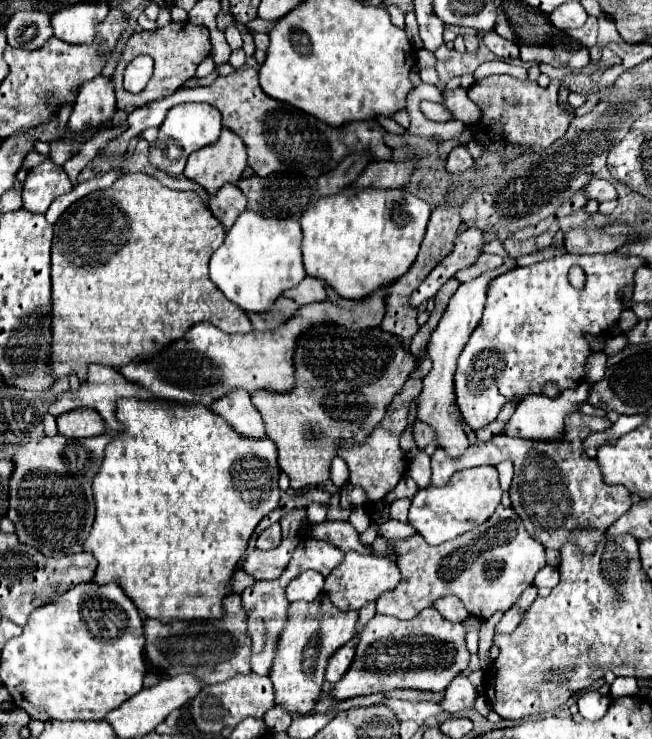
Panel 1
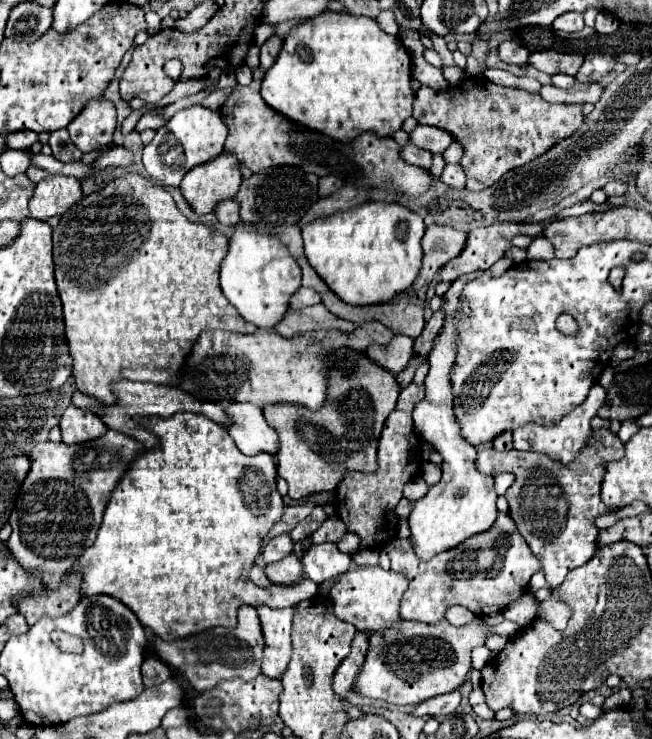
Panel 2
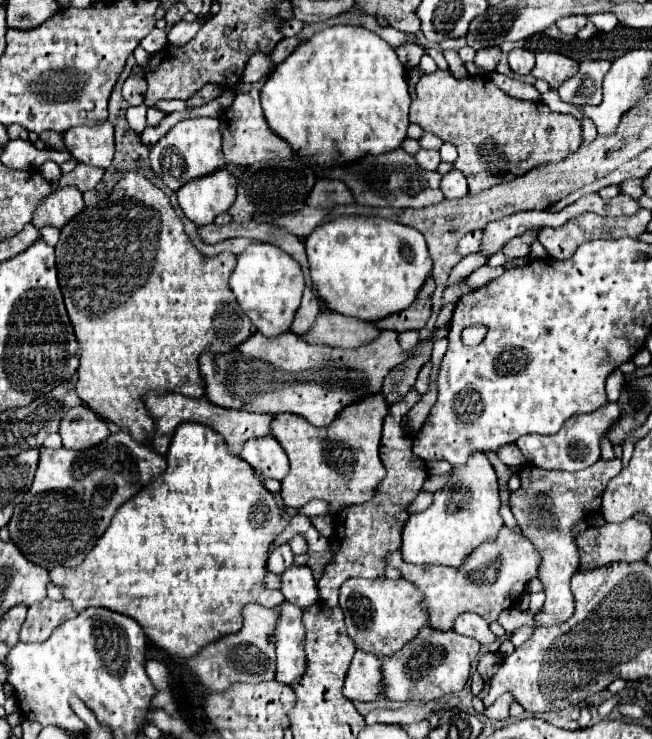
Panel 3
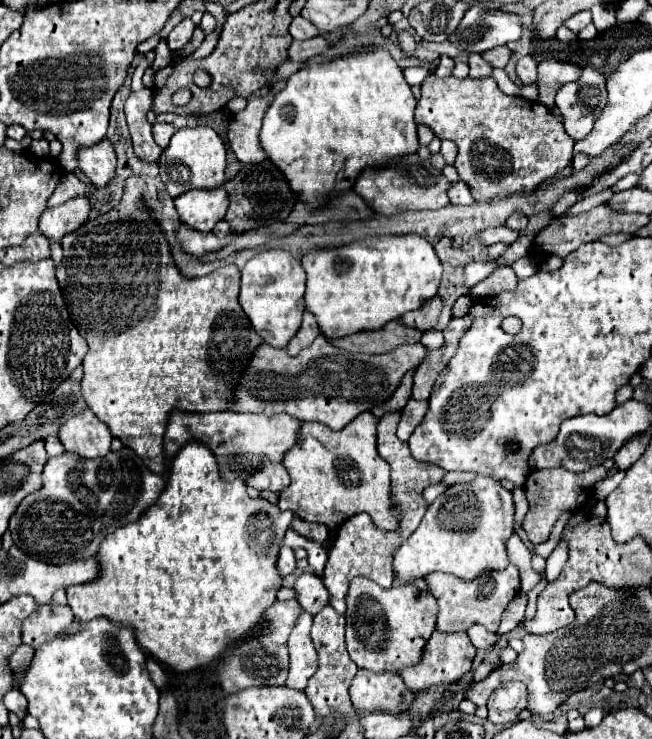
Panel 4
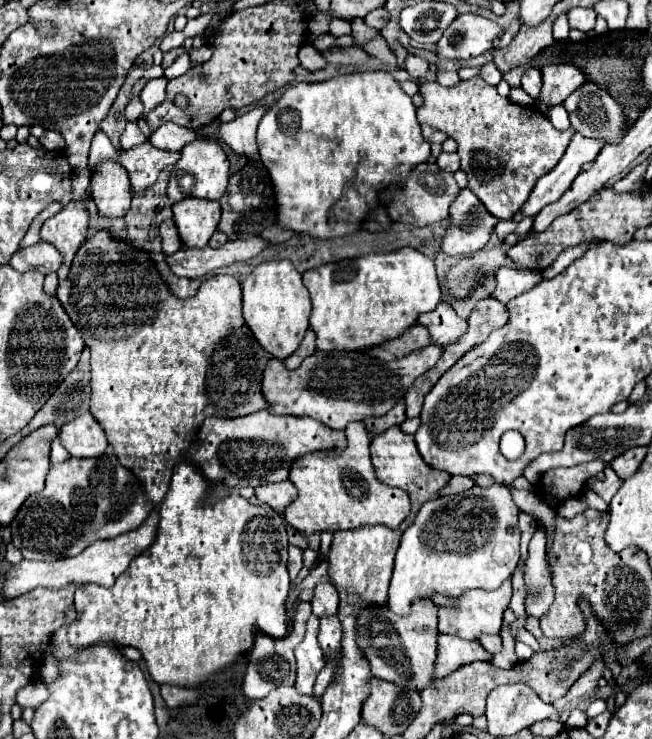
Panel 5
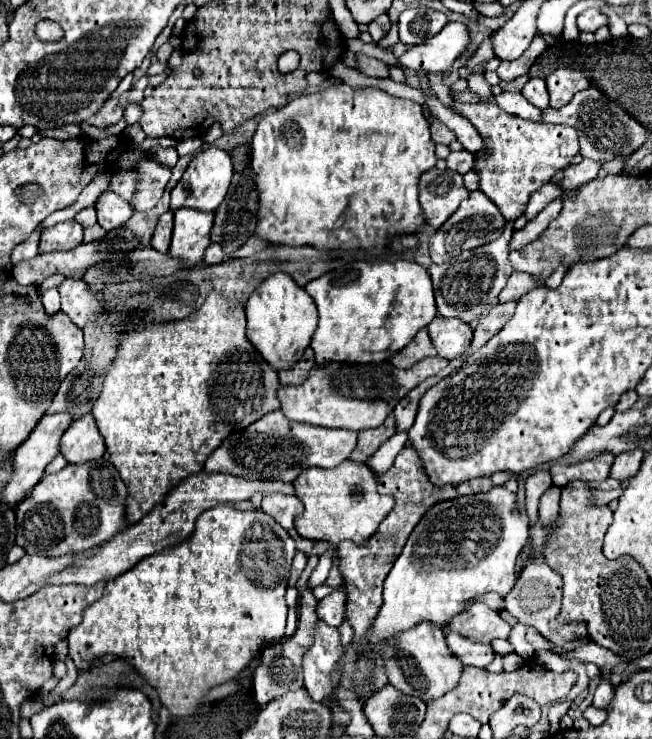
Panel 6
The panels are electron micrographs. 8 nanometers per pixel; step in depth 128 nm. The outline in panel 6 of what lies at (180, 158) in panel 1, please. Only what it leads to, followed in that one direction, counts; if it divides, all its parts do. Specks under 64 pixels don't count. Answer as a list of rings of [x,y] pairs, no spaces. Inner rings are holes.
[[[210,146],[208,150],[200,152],[188,166],[188,170],[184,172],[182,180],[176,184],[176,188],[172,190],[172,202],[170,202],[170,208],[172,210],[178,210],[178,208],[194,208],[194,210],[200,210],[200,212],[214,212],[220,202],[224,200],[228,188],[230,188],[230,182],[232,182],[232,160],[230,160],[230,154],[220,150],[220,148],[214,148]]]

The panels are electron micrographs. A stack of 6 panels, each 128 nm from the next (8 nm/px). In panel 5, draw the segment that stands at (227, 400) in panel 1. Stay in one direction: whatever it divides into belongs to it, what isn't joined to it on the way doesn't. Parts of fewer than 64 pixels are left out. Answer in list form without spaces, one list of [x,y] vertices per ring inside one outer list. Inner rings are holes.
[[[280,482],[280,484],[266,484],[266,486],[260,486],[256,488],[256,498],[270,506],[272,510],[276,510],[280,516],[284,516],[284,510],[290,502],[296,500],[296,488],[292,482]]]

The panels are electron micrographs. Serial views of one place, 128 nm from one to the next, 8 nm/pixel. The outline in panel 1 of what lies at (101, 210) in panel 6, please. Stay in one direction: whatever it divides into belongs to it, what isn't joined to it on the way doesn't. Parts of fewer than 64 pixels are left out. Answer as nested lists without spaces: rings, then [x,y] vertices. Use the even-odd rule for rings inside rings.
[[[96,76],[96,80],[84,82],[68,122],[70,130],[74,134],[82,134],[90,128],[96,130],[110,124],[116,110],[114,100],[114,88],[108,78]]]

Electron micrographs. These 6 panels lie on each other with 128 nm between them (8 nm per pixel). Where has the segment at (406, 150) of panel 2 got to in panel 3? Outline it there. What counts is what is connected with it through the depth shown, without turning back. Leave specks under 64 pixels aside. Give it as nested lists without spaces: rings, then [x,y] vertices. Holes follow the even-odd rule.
[[[420,150],[416,154],[416,160],[422,168],[428,168],[428,170],[436,170],[438,164],[440,164],[440,154],[438,150]]]

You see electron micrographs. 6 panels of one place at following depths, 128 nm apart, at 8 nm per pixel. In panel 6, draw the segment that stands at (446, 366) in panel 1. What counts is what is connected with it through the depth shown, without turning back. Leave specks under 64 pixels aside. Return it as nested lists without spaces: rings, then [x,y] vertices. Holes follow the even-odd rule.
[[[496,486],[486,494],[458,496],[456,500],[432,506],[428,514],[420,520],[420,524],[416,524],[416,528],[412,530],[402,554],[396,558],[390,574],[384,580],[382,608],[372,620],[372,630],[368,630],[368,634],[362,636],[358,656],[378,660],[382,658],[382,650],[378,646],[388,638],[398,636],[400,632],[410,630],[420,622],[432,622],[434,626],[446,630],[450,620],[466,608],[466,602],[478,600],[482,594],[488,592],[506,596],[516,582],[514,564],[529,536],[529,519],[526,512],[520,513],[516,509],[517,500],[516,493]]]

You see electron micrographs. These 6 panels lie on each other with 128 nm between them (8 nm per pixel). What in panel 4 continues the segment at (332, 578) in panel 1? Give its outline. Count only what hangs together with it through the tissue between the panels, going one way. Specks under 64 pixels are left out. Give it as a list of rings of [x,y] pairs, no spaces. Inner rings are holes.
[[[356,578],[350,584],[348,592],[348,610],[346,610],[346,644],[348,654],[358,668],[370,672],[394,672],[418,664],[424,652],[428,638],[436,628],[438,604],[430,592],[420,592],[414,584],[400,584],[388,590],[380,588],[368,578]],[[378,624],[386,626],[386,636],[372,646],[370,638]]]

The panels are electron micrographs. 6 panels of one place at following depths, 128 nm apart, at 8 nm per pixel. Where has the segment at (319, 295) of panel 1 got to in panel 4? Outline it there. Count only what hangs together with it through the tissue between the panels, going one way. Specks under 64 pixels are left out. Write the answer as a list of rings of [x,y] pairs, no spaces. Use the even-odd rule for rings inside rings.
[[[306,310],[306,312],[304,312],[302,328],[298,330],[298,334],[290,340],[290,344],[288,344],[288,348],[286,348],[288,354],[290,354],[290,356],[296,356],[300,350],[304,350],[308,344],[312,344],[318,334],[320,334],[320,330],[318,330],[316,318]]]

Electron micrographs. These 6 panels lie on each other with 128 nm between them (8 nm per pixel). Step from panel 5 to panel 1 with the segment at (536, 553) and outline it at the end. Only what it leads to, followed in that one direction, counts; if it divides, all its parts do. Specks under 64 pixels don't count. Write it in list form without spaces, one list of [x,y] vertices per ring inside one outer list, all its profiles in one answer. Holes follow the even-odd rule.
[[[576,412],[576,416],[568,418],[564,444],[532,444],[530,440],[492,436],[488,442],[472,444],[458,460],[452,460],[442,448],[436,448],[432,456],[430,484],[444,486],[456,470],[488,464],[498,466],[500,462],[510,460],[514,464],[514,480],[510,486],[512,510],[526,526],[526,532],[546,550],[560,550],[566,542],[576,542],[582,554],[592,554],[604,538],[606,528],[632,506],[630,492],[604,484],[596,460],[582,450],[582,442],[592,432],[604,432],[610,426],[612,422],[608,418],[594,418]]]

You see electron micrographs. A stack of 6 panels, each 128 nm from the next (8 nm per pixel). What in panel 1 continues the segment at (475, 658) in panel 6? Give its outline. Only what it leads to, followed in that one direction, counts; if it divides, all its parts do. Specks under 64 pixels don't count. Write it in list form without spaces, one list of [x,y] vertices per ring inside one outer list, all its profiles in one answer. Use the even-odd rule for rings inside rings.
[[[512,606],[506,614],[504,614],[504,618],[498,622],[498,626],[494,628],[494,632],[498,632],[498,634],[508,634],[508,632],[512,632],[518,624],[520,624],[520,610],[516,608],[516,606]],[[424,608],[416,620],[396,620],[394,616],[376,614],[364,628],[352,668],[334,686],[332,696],[338,700],[370,696],[394,688],[424,692],[442,692],[468,668],[470,652],[466,650],[466,626],[442,618],[436,608]]]

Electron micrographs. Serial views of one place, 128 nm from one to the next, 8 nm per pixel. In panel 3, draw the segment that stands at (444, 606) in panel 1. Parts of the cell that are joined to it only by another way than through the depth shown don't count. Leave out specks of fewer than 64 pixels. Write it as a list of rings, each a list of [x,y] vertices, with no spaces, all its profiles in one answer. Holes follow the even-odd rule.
[[[476,614],[458,616],[458,618],[456,618],[456,624],[454,624],[454,630],[456,630],[458,634],[476,638],[480,644],[492,644],[492,642],[496,640],[496,636],[494,636],[492,630],[488,628],[486,620],[480,618],[480,616],[476,616]]]

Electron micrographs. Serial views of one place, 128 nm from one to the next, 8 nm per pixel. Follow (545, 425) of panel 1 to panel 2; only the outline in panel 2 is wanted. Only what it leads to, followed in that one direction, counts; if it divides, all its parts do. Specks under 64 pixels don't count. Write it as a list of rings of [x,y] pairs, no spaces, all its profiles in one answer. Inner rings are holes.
[[[596,384],[592,388],[592,392],[588,394],[588,400],[584,404],[580,404],[580,408],[574,408],[568,416],[564,416],[556,426],[542,426],[542,424],[526,424],[524,428],[518,428],[514,432],[514,448],[516,450],[534,450],[540,454],[546,454],[548,458],[568,464],[572,460],[576,460],[576,456],[582,452],[582,448],[586,448],[588,440],[590,440],[590,420],[598,414],[598,410],[606,404],[606,390]]]

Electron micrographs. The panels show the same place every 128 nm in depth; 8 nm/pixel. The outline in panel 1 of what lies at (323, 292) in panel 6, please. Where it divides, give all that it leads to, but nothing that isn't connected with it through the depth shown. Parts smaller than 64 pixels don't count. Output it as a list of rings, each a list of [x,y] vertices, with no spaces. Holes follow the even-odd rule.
[[[352,188],[342,190],[340,194],[320,198],[312,210],[308,210],[300,218],[302,226],[302,260],[308,276],[318,276],[332,284],[332,288],[342,296],[350,300],[366,298],[372,292],[376,292],[382,286],[390,286],[396,282],[400,276],[404,276],[410,266],[414,264],[420,242],[426,232],[426,224],[430,218],[430,206],[396,188],[396,190],[374,190],[366,188],[364,192],[352,192]]]

